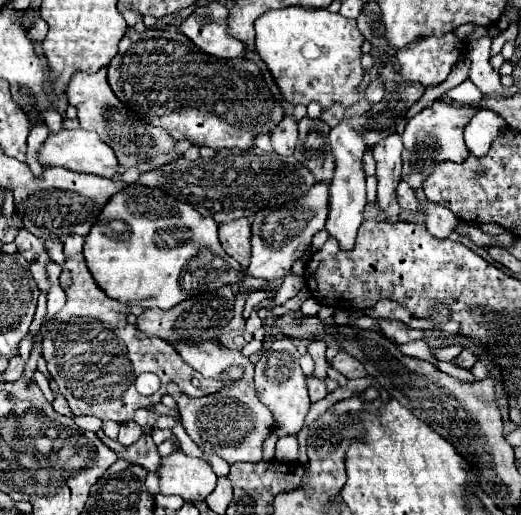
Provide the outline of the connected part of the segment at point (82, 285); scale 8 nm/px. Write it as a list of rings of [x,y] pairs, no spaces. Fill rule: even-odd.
[[[83,254],[65,256],[63,270],[71,274],[71,284],[65,286],[67,302],[63,310],[59,310],[45,324],[43,358],[73,416],[89,414],[101,418],[103,422],[113,420],[123,424],[133,418],[135,410],[161,402],[165,386],[173,380],[183,394],[201,398],[207,394],[217,394],[229,380],[237,382],[243,378],[241,366],[229,366],[221,378],[203,378],[197,370],[185,364],[177,352],[173,352],[169,342],[155,336],[141,336],[141,332],[127,322],[129,308],[117,300],[109,300],[101,288],[97,288],[91,272],[87,270]],[[141,372],[153,372],[161,378],[161,388],[155,394],[141,396],[135,390],[135,378]],[[193,378],[197,378],[203,388],[195,388],[191,382]]]

